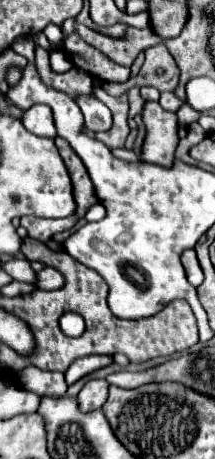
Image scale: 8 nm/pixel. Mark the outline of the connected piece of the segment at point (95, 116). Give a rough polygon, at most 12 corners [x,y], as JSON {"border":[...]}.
{"border":[[90,96],[78,106],[86,128],[104,132],[112,128],[112,112]]}

